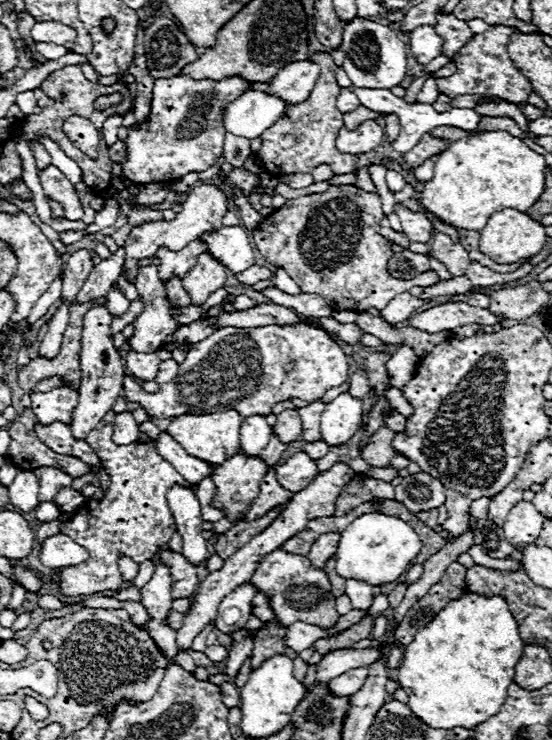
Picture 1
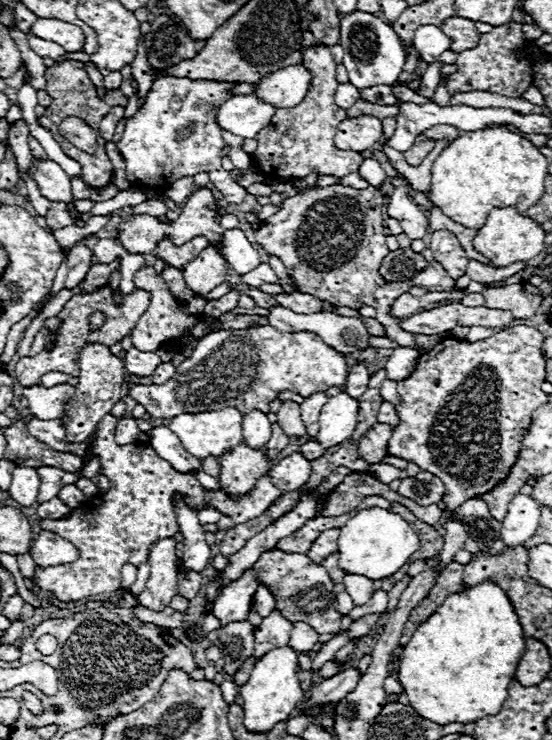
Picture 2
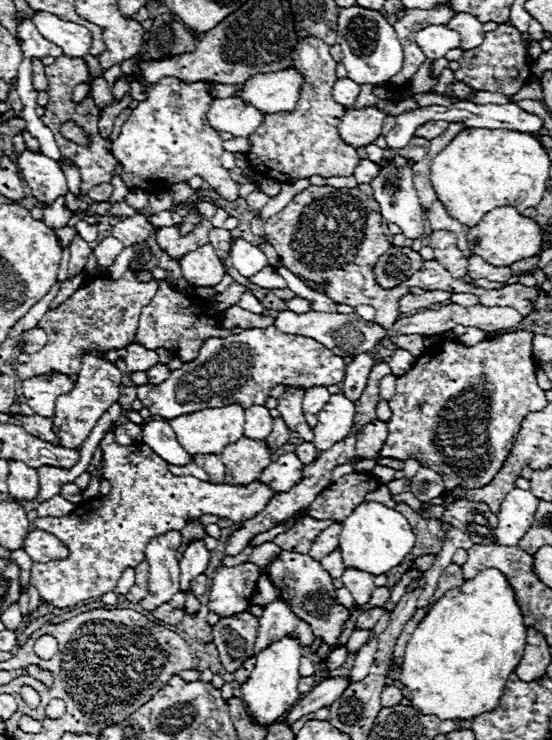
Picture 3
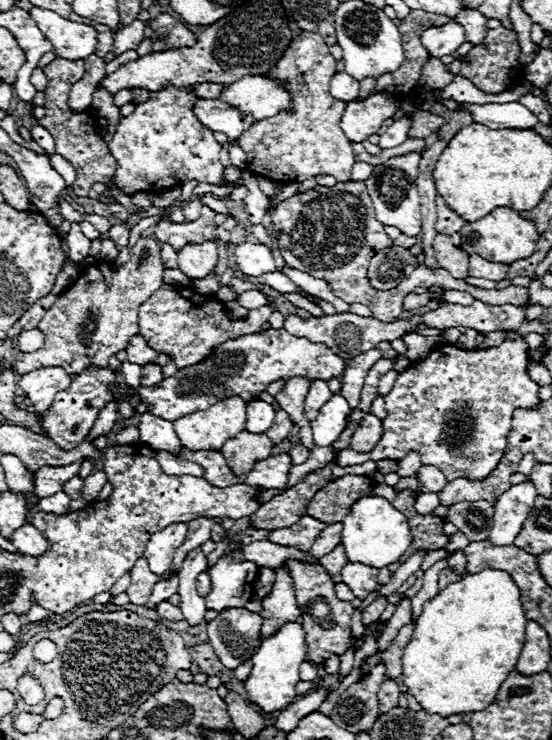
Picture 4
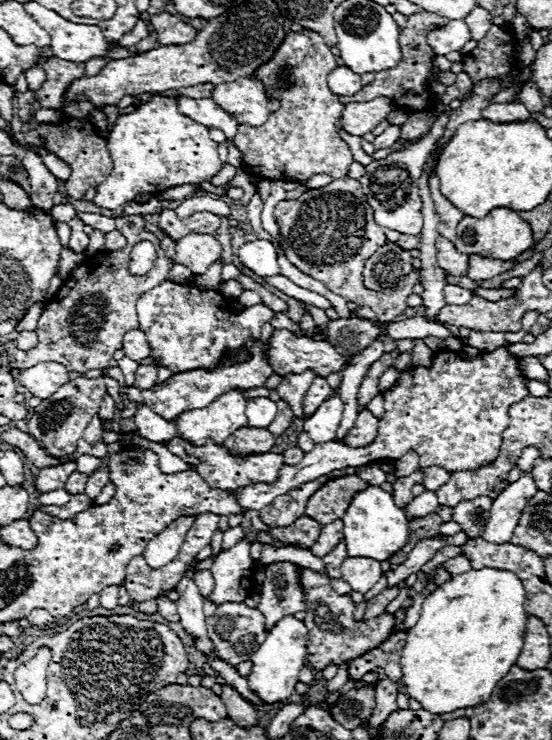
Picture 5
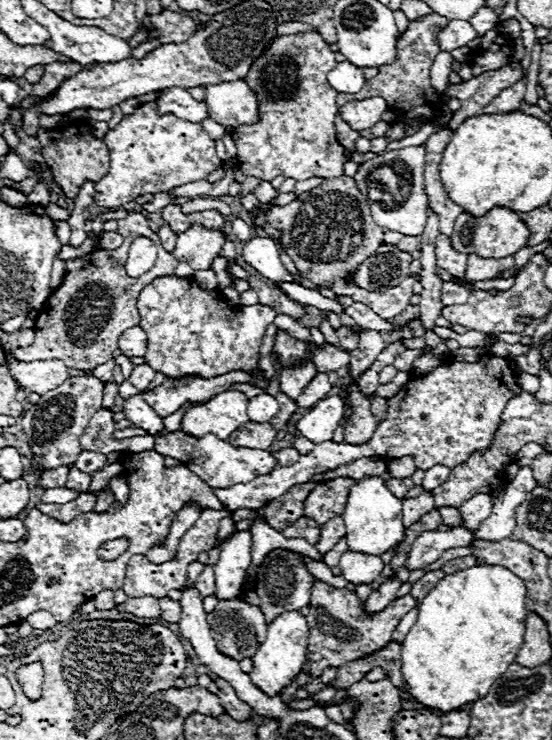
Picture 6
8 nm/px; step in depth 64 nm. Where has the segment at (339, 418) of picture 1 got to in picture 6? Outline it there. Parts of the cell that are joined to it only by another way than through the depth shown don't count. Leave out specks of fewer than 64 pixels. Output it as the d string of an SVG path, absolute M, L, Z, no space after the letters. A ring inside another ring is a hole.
M334 394L320 400L312 410L308 410L296 428L304 438L308 438L314 444L320 444L332 440L334 430L340 426L342 416L344 416L344 402L340 396Z

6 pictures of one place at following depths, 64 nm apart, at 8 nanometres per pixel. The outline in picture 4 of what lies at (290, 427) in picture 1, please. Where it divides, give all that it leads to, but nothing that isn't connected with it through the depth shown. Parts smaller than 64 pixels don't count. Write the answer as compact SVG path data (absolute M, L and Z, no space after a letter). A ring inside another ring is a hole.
M294 378L292 382L284 384L284 388L278 392L276 400L278 400L278 406L288 414L292 424L300 428L300 442L308 448L314 448L310 422L304 414L304 398L306 398L308 386L310 386L310 382L306 378Z

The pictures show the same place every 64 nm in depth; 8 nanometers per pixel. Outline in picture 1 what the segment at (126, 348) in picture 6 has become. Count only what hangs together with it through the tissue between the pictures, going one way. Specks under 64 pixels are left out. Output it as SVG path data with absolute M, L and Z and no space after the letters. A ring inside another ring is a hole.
M130 350L126 356L126 370L138 380L154 380L158 374L158 366L160 366L160 358L156 356L156 352L136 354Z

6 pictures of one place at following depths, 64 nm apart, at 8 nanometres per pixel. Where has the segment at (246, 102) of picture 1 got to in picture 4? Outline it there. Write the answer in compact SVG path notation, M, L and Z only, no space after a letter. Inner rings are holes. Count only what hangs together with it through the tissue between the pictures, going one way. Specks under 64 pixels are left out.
M200 100L196 104L196 114L210 130L228 134L228 140L240 138L248 128L254 126L250 112L240 112L222 100Z

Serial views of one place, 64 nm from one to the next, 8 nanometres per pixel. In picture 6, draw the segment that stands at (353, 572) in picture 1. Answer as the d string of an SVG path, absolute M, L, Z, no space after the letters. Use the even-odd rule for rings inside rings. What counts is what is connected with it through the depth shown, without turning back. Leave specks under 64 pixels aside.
M362 478L356 480L348 494L348 506L344 508L344 526L348 550L382 556L390 548L396 548L404 540L404 524L402 524L402 500L396 498L386 486L384 478Z

